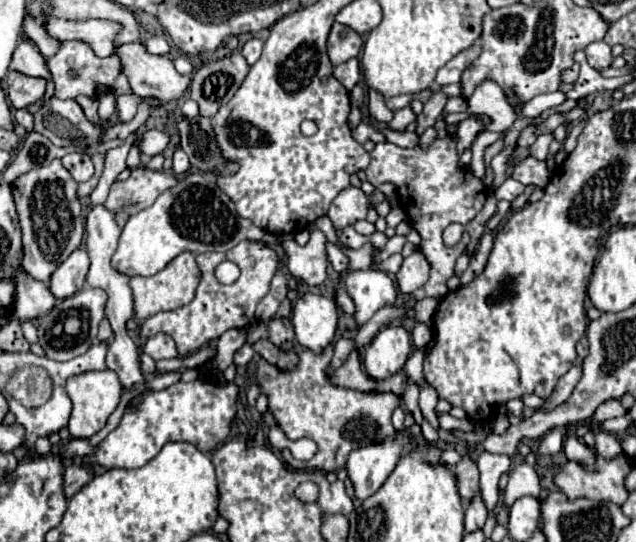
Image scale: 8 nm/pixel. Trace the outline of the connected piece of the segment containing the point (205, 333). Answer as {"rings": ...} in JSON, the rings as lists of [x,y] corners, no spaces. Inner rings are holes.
{"rings":[[[239,242],[239,246],[227,250],[227,252],[205,252],[197,256],[197,264],[203,272],[199,288],[197,288],[197,302],[191,302],[191,308],[177,308],[171,310],[169,314],[169,322],[171,328],[161,328],[161,312],[147,318],[141,324],[141,334],[145,338],[155,336],[157,332],[165,332],[169,336],[181,336],[181,338],[173,338],[179,350],[179,356],[187,356],[195,350],[199,350],[203,344],[209,344],[211,340],[219,338],[223,332],[227,332],[229,328],[245,328],[255,320],[255,308],[259,304],[259,300],[269,292],[269,284],[271,278],[275,276],[277,268],[279,268],[279,256],[273,248],[269,248],[265,242]],[[223,260],[231,260],[239,266],[241,276],[237,278],[235,284],[231,286],[223,286],[217,282],[215,278],[215,268],[219,262]]]}

